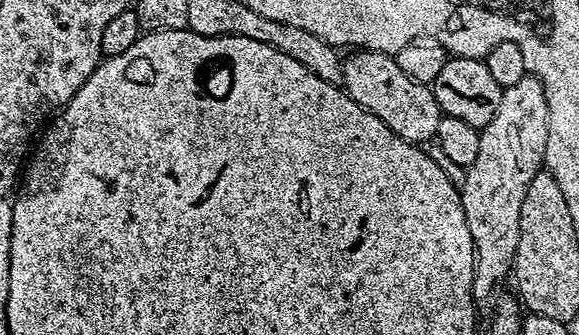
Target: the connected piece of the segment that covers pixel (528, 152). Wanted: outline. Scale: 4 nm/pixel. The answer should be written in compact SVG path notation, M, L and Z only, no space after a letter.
M528 76L517 80L517 84L503 87L501 104L497 104L493 120L480 129L481 148L477 148L477 160L466 167L464 174L467 175L461 181L459 191L475 245L471 295L476 303L483 304L487 297L490 299L500 289L499 281L512 273L521 224L521 203L529 189L529 180L545 166L543 157L549 140L550 115L551 108L547 105L541 80Z

